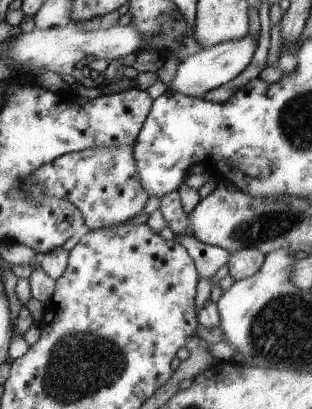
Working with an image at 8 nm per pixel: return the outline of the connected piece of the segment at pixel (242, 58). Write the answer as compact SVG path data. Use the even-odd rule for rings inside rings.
M247 33L242 38L203 48L177 64L175 75L167 84L167 90L171 93L183 94L184 97L201 97L206 91L219 87L240 74L252 60L256 46L256 39Z

